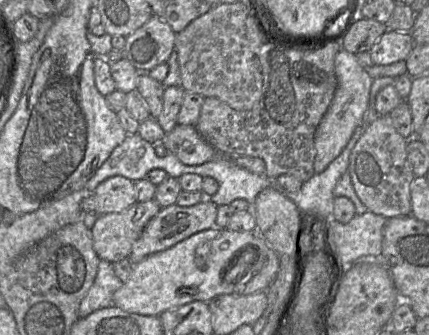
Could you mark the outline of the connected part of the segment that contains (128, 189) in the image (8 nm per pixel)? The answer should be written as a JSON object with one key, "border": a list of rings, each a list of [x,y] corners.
{"border":[[[113,176],[101,182],[93,192],[96,214],[120,213],[137,202],[135,183],[123,176]]]}

